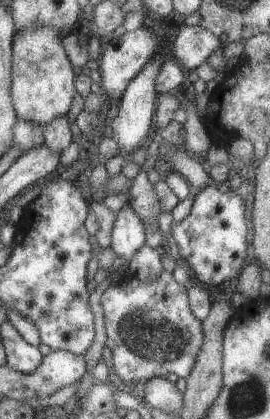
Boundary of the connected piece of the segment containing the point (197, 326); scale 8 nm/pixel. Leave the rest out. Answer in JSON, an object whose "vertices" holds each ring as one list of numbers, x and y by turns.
{"vertices":[[164,269,151,281,138,281,128,276,115,279,115,283,115,286,109,285,100,296,106,334,104,344,111,353,109,369,124,383,139,379,147,380,151,377,165,377,169,373,185,379,202,345,202,324,189,310,185,287,177,284,172,274]]}

